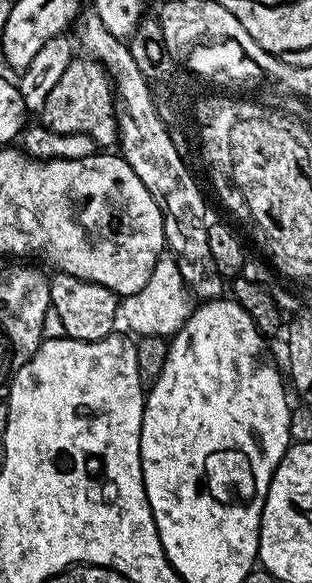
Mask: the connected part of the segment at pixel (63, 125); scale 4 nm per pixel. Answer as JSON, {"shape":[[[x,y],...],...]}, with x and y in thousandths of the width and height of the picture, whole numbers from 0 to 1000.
{"shape":[[[237,98],[154,160],[128,192],[128,208],[183,232],[276,232],[311,250],[346,256],[381,237],[365,173],[362,141],[327,113],[279,98]]]}

